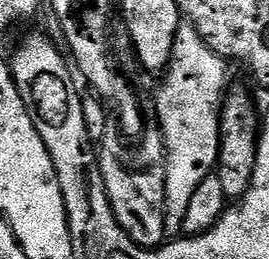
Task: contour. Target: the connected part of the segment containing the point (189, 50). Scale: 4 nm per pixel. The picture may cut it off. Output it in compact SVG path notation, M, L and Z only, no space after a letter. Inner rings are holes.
M180 23L171 64L162 73L160 80L163 81L155 96L155 112L159 115L157 127L167 147L162 210L168 237L175 238L183 232L185 210L189 210L197 186L216 171L219 163L219 116L223 113L223 98L229 91L227 67L228 61L203 41L203 35L191 23Z

